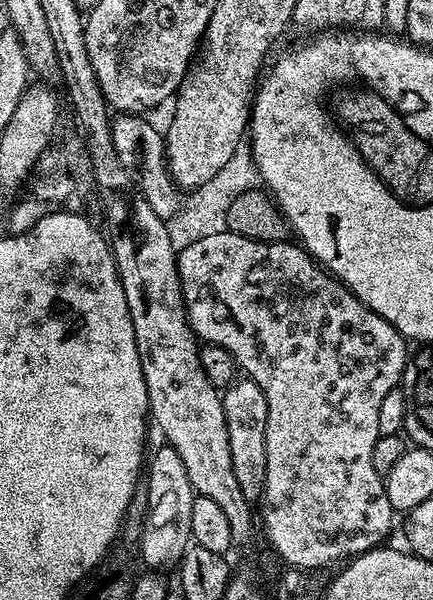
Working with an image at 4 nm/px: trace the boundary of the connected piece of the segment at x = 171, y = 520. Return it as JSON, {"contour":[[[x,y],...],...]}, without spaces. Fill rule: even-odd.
{"contour":[[[168,444],[162,445],[158,455],[148,463],[147,471],[150,474],[150,502],[139,552],[145,557],[145,562],[149,568],[161,568],[157,566],[176,567],[191,545],[193,536],[191,532],[191,504],[195,497],[195,491],[187,476],[187,468],[183,466],[183,460],[179,458],[179,452],[175,452],[172,446]]]}

